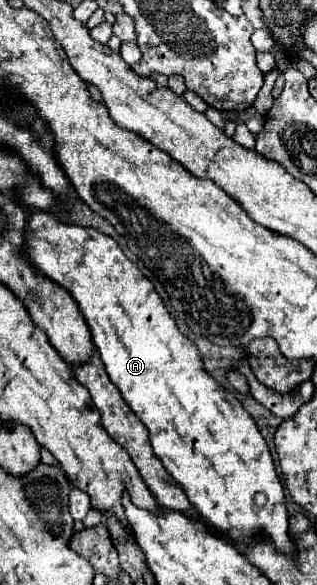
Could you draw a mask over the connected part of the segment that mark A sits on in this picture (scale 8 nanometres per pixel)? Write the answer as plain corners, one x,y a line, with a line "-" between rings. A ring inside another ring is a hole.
34,212
24,226
24,244
20,256
24,256
30,266
34,266
36,274
50,278
68,290
70,296
78,302
80,312
90,326
92,340
100,352
100,360
106,366
110,382
120,390
124,402
148,428
154,452
168,468
172,478
184,488
188,500
200,512
200,516
236,540
252,542
252,538
258,534
268,534
276,550
284,550
284,554
296,554
296,546
288,538
288,510
284,488
276,476
272,456
260,430
256,428
252,416
242,408
242,404
204,370
196,344
178,330
152,282
136,268
136,264
124,256
120,246
110,236
100,234
94,228
64,224
48,212
-
256,492
264,492
268,498
262,508
258,508
252,500

